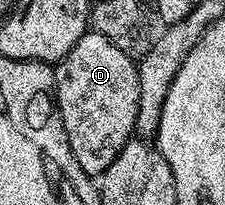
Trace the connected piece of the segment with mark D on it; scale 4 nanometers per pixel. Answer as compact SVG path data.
M89 31L55 66L56 107L60 110L62 127L78 159L78 167L93 179L118 159L122 147L133 140L138 119L137 62L122 47L114 47L110 39Z

